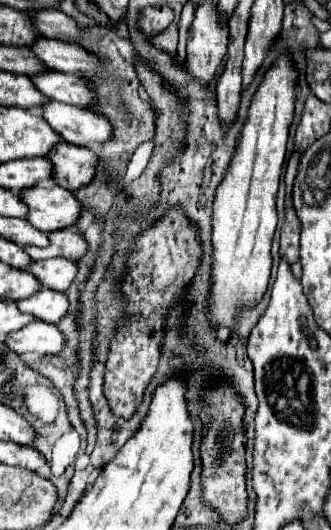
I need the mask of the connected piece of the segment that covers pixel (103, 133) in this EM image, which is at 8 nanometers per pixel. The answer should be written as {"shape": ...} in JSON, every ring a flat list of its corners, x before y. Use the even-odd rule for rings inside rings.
{"shape":[[49,101,41,107,41,111,51,129,61,133,61,137,71,145,85,147,89,143,105,143,113,133,113,125,107,117,83,107]]}

